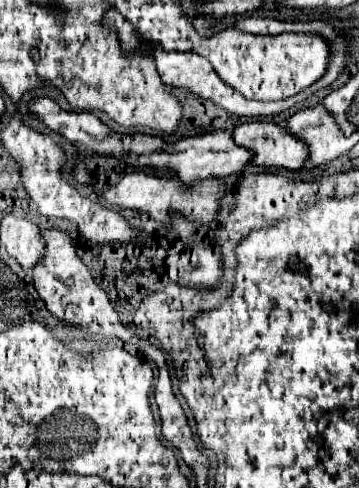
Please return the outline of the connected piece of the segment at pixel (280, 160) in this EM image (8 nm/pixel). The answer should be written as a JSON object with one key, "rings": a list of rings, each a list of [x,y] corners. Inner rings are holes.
{"rings":[[[253,122],[241,124],[233,130],[233,138],[237,146],[247,146],[253,152],[251,164],[259,168],[285,168],[285,170],[299,170],[307,158],[307,146],[287,134],[279,124],[273,122]]]}

